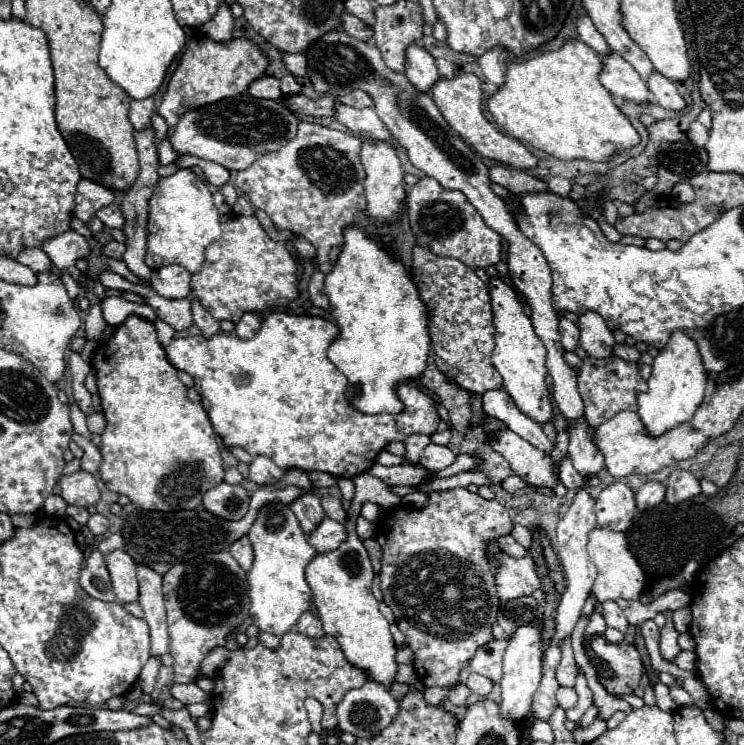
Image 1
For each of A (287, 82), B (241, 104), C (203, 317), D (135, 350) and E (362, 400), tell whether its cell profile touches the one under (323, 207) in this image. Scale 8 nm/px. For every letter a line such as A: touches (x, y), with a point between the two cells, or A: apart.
A: apart
B: touches (270, 151)
C: apart
D: apart
E: touches (343, 233)

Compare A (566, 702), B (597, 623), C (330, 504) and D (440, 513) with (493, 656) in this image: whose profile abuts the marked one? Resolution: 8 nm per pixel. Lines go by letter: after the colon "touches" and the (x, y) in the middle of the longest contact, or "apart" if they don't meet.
A: apart
B: apart
C: apart
D: touches (474, 654)

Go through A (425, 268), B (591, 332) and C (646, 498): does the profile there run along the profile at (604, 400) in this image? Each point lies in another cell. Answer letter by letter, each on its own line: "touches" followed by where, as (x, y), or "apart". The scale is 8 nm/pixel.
A: apart
B: touches (600, 358)
C: apart

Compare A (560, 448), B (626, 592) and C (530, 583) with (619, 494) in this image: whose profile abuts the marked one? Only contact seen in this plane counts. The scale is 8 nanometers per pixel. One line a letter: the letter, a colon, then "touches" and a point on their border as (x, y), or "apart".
A: apart
B: touches (611, 529)
C: apart

